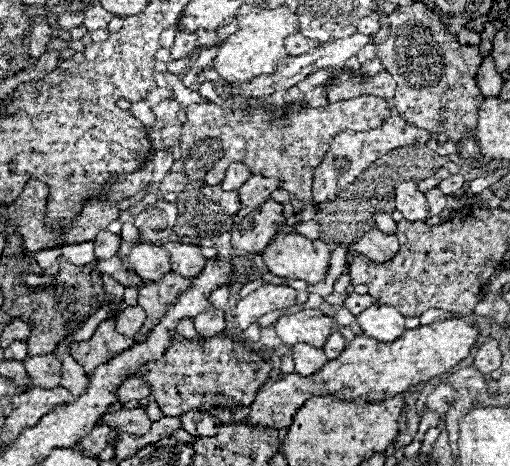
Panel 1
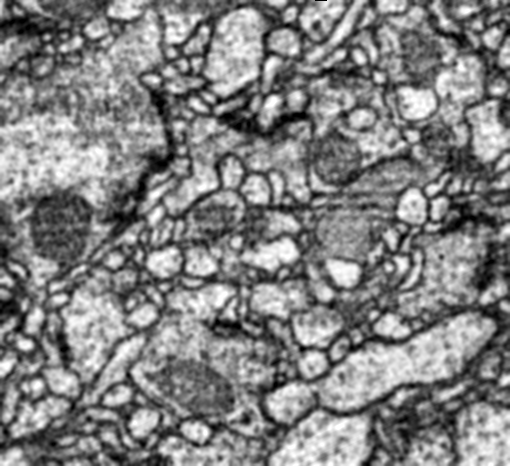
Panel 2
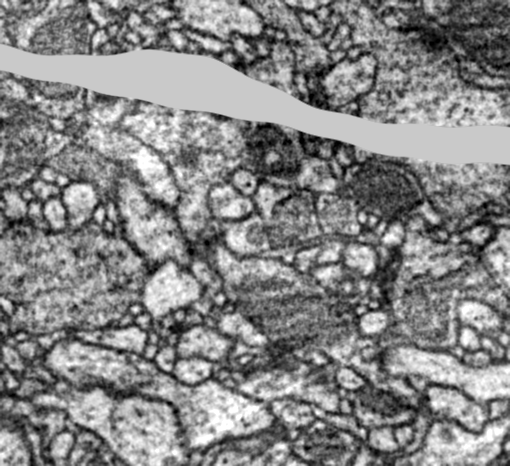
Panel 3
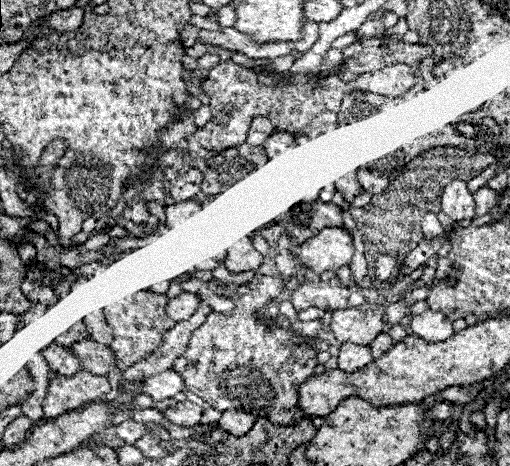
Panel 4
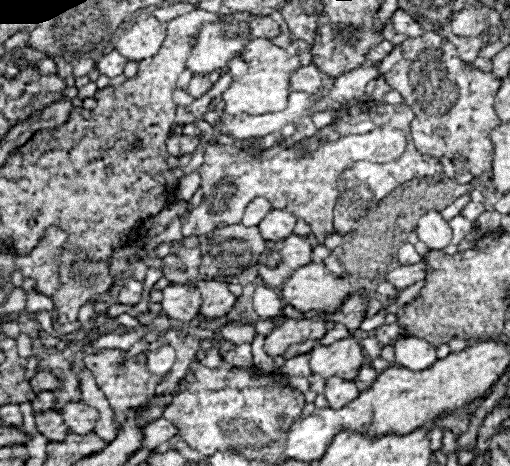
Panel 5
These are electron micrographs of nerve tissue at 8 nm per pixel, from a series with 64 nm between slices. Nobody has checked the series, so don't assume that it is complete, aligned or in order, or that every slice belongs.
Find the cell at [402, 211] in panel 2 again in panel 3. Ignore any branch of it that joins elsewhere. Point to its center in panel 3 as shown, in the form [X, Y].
[79, 199]

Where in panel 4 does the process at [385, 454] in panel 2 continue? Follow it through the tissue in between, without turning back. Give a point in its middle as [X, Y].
[418, 462]

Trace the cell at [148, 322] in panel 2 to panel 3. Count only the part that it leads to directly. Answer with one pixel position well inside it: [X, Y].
[373, 323]

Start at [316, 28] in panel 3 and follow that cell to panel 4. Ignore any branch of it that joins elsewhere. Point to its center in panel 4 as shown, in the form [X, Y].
[219, 0]

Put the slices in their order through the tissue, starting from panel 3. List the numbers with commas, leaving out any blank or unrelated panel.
3, 1, 5, 4, 2

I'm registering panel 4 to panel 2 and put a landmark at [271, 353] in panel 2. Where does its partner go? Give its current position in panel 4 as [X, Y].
[313, 347]

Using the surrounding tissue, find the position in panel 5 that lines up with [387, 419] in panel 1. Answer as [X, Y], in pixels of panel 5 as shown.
[419, 447]

